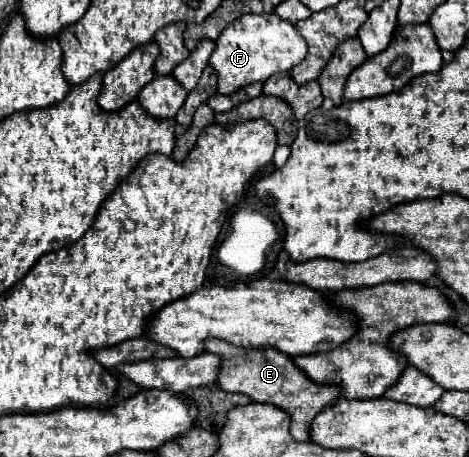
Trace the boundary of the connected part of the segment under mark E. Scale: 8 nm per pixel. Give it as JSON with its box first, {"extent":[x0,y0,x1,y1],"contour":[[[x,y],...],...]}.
{"extent":[206,339,340,441],"contour":[[[208,339],[206,341],[208,353],[218,353],[222,357],[218,387],[230,393],[244,393],[258,403],[270,403],[292,417],[290,433],[296,441],[310,441],[310,427],[318,411],[326,405],[332,405],[340,397],[340,385],[318,385],[310,381],[310,377],[302,375],[302,371],[294,365],[292,357],[274,349],[238,349],[238,345],[230,345],[222,339]]]}

